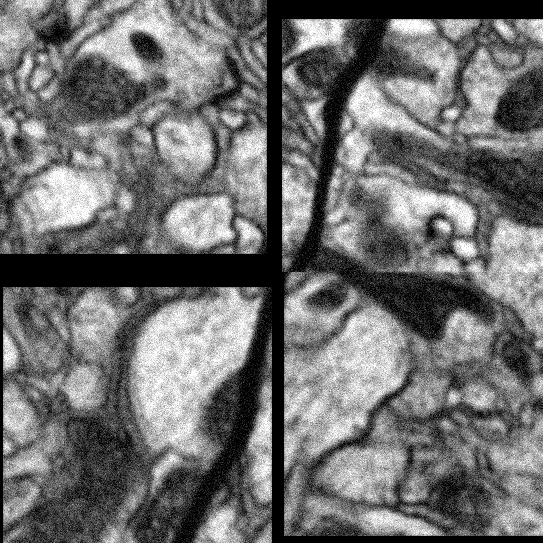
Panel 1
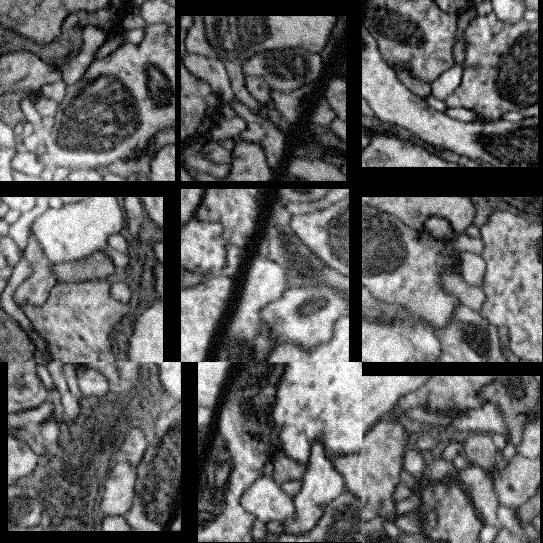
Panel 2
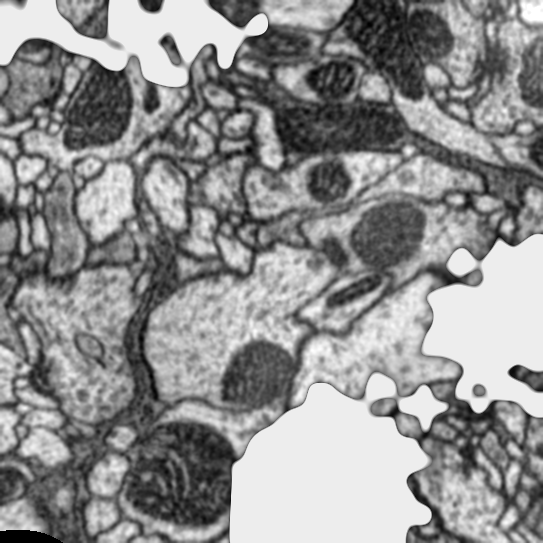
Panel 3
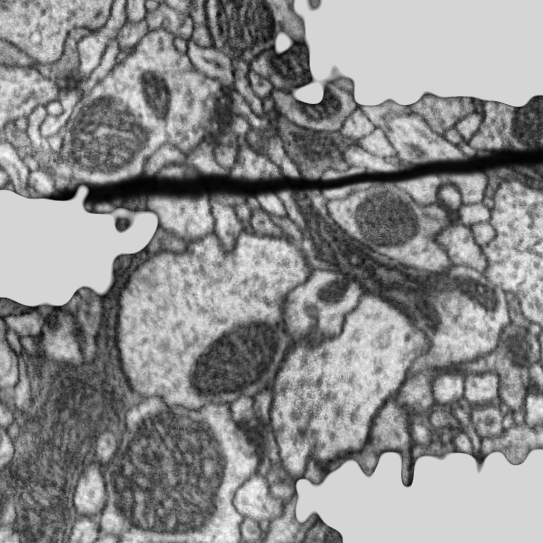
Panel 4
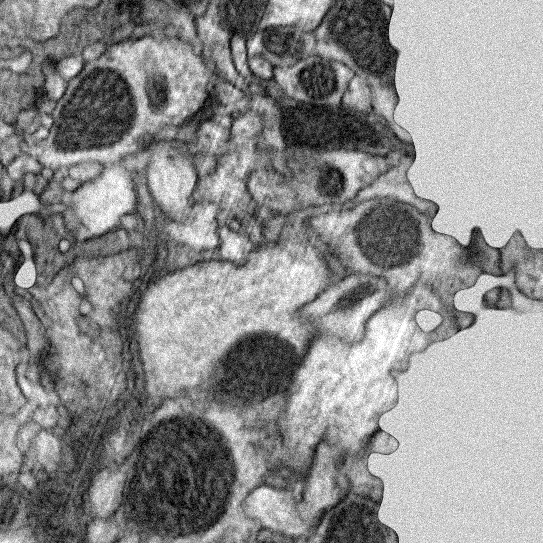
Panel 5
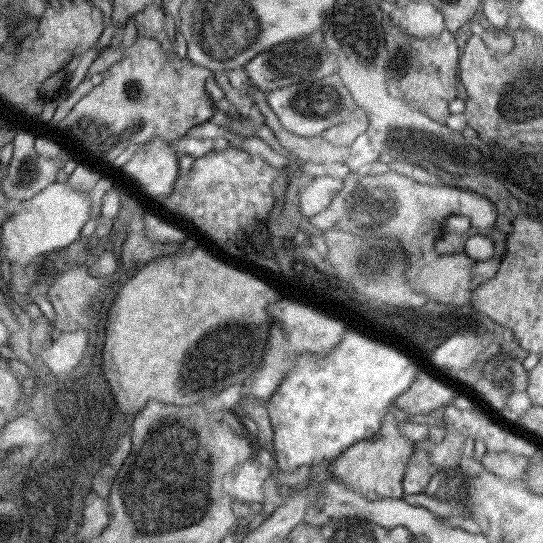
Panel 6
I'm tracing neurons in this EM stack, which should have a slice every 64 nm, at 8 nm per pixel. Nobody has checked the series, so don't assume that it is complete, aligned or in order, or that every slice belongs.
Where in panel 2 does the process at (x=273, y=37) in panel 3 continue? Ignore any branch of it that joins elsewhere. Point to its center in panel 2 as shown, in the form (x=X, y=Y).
(x=284, y=70)

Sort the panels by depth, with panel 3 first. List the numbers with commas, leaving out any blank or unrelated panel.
3, 5, 2, 4, 1, 6

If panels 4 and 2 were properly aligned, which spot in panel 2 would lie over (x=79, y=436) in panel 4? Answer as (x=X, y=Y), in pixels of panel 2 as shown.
(x=103, y=449)

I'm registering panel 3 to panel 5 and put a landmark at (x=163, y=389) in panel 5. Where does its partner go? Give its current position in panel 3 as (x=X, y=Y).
(x=163, y=400)

